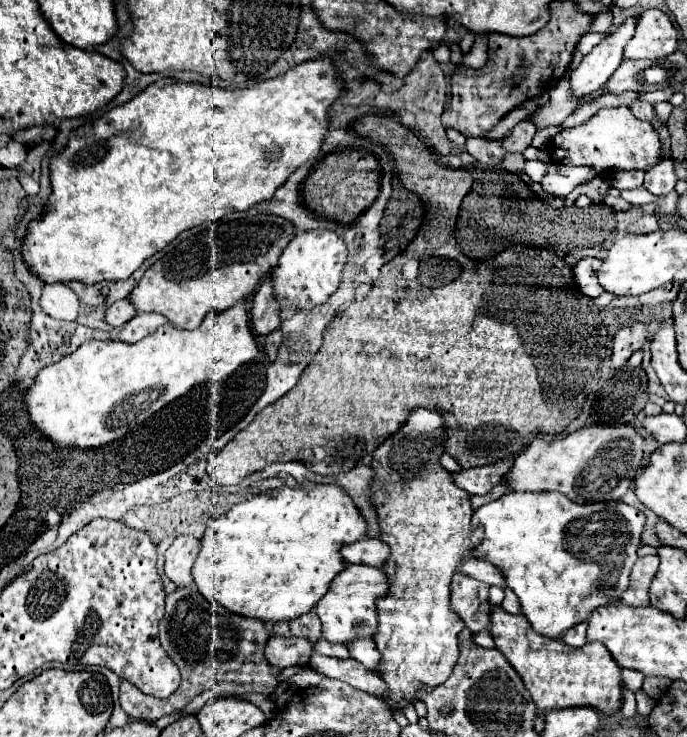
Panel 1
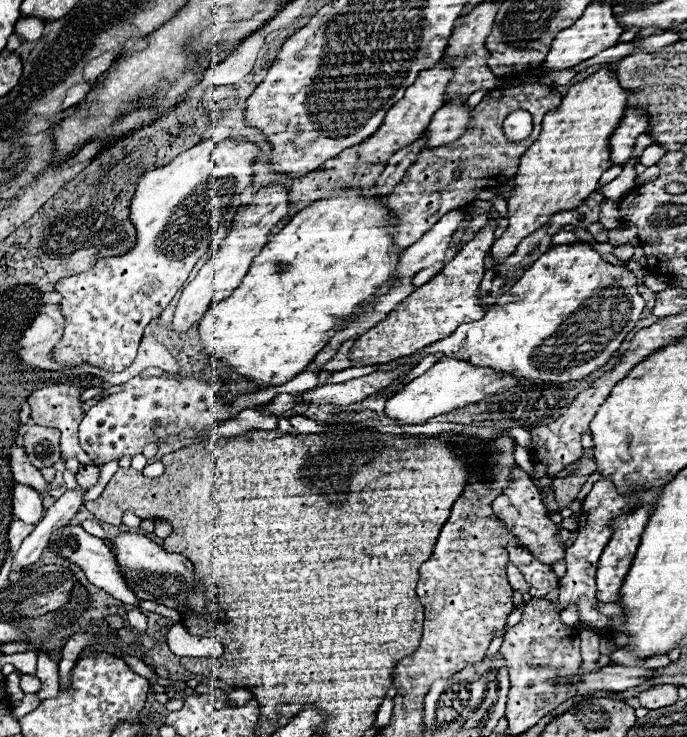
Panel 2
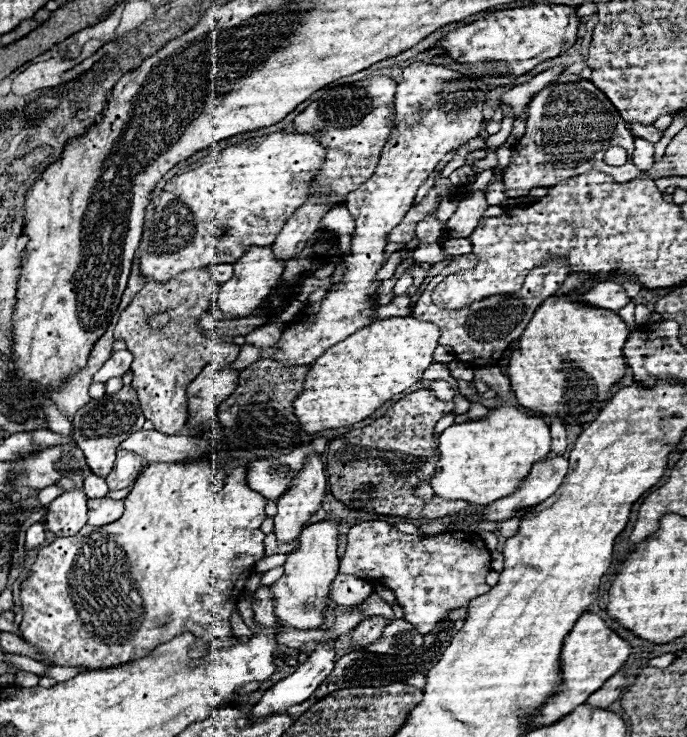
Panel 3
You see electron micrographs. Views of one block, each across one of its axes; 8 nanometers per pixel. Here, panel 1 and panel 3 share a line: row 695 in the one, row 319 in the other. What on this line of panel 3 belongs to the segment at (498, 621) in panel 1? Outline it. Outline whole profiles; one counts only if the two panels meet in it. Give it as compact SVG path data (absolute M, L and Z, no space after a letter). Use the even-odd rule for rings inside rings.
M554 294L546 298L524 328L524 334L518 338L518 348L512 352L506 368L518 404L546 416L560 414L562 418L570 420L570 424L592 422L598 416L602 402L608 398L610 388L624 376L626 362L622 356L622 346L626 344L628 332L628 324L612 310L588 306L574 300L572 294Z

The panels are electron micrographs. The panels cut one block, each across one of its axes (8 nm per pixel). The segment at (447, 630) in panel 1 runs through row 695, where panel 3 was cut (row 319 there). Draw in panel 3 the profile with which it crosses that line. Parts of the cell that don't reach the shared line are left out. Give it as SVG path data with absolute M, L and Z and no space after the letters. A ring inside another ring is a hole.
M394 316L372 322L346 340L330 346L306 376L302 394L294 400L294 414L302 428L310 434L328 428L342 428L368 418L376 408L394 394L404 392L432 364L438 346L440 328L412 316Z

